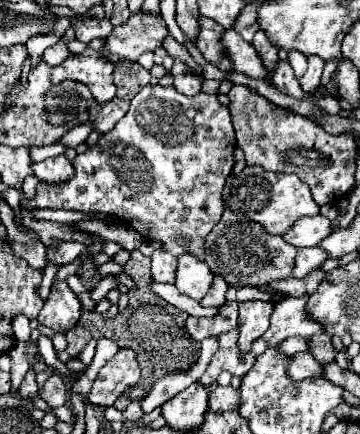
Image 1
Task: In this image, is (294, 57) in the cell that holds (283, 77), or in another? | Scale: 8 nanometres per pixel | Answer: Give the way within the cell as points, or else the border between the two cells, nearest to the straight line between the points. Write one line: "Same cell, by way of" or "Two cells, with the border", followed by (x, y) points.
Two cells, with the border (287, 61), (290, 63), (290, 66), (294, 71), (295, 77), (299, 79)

